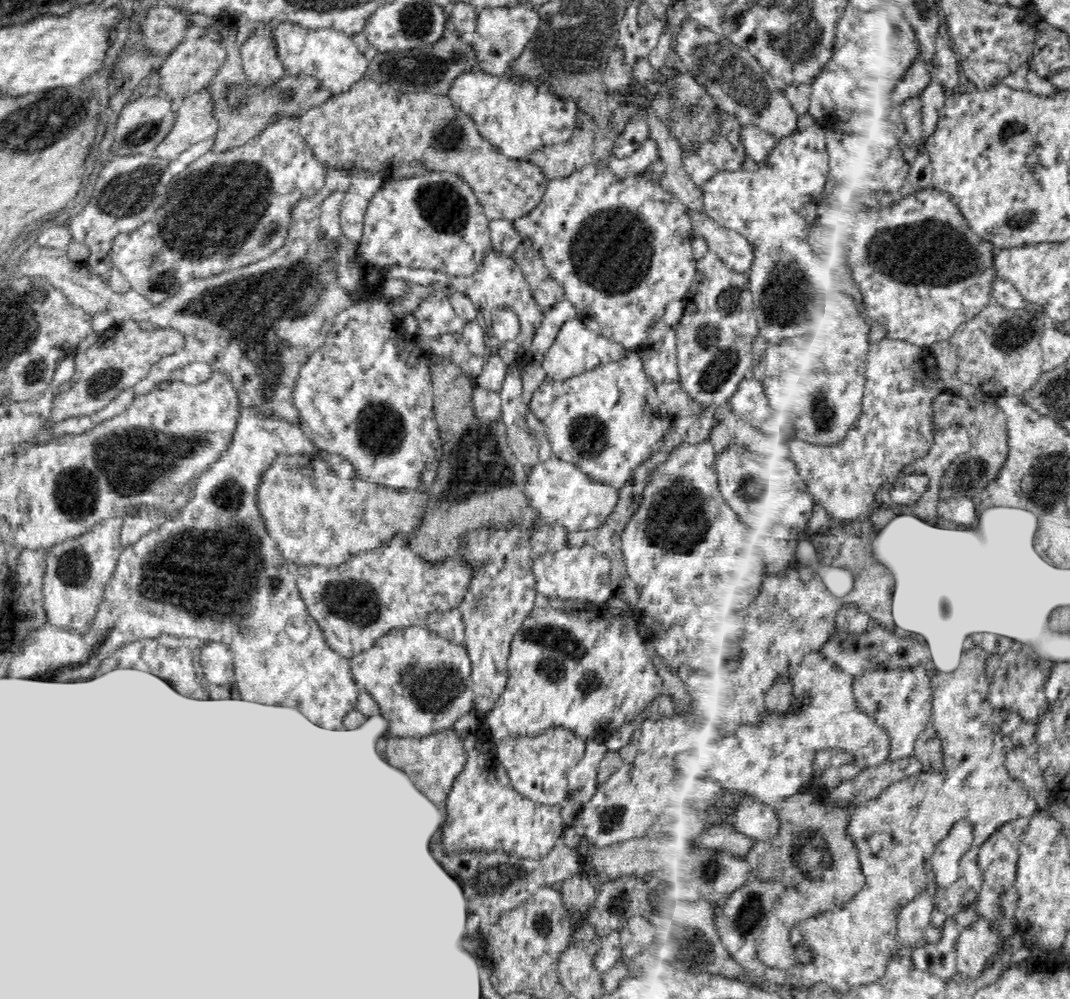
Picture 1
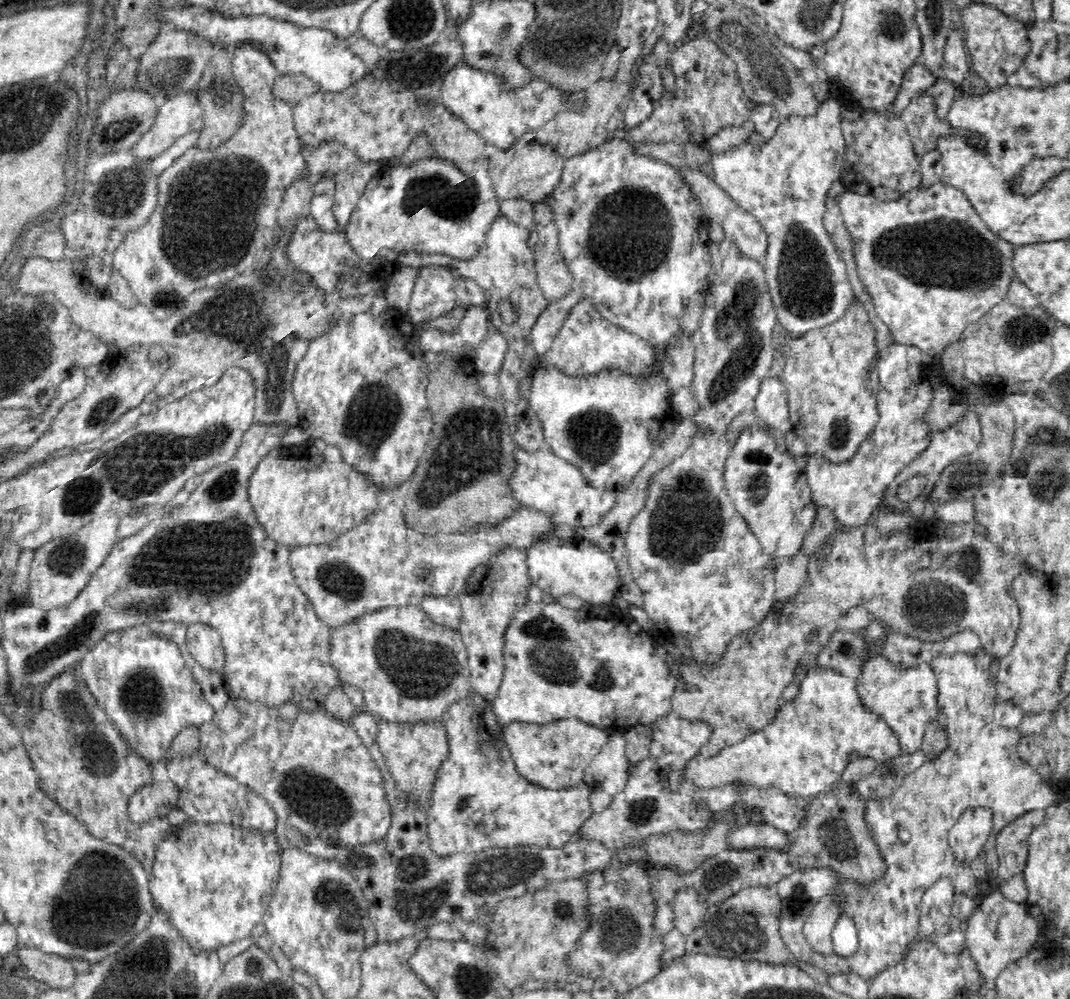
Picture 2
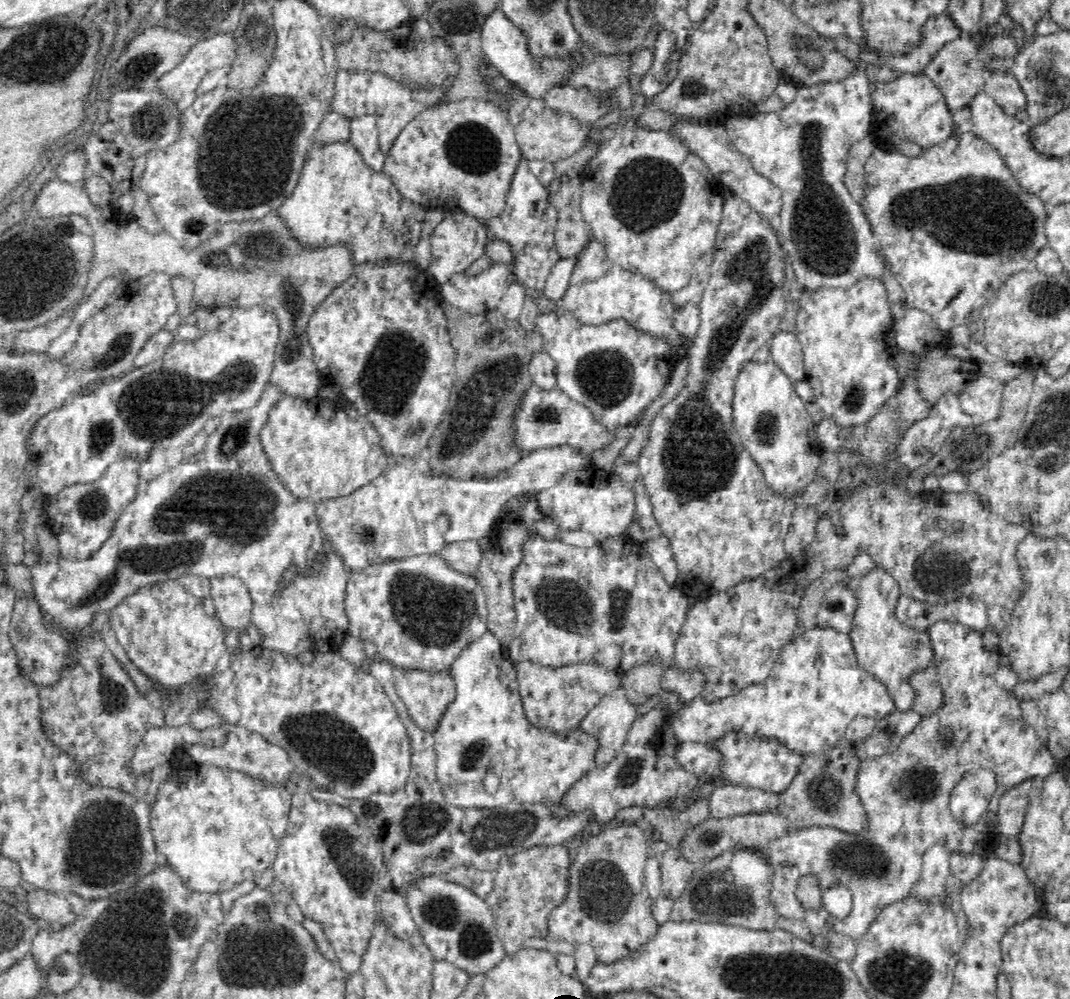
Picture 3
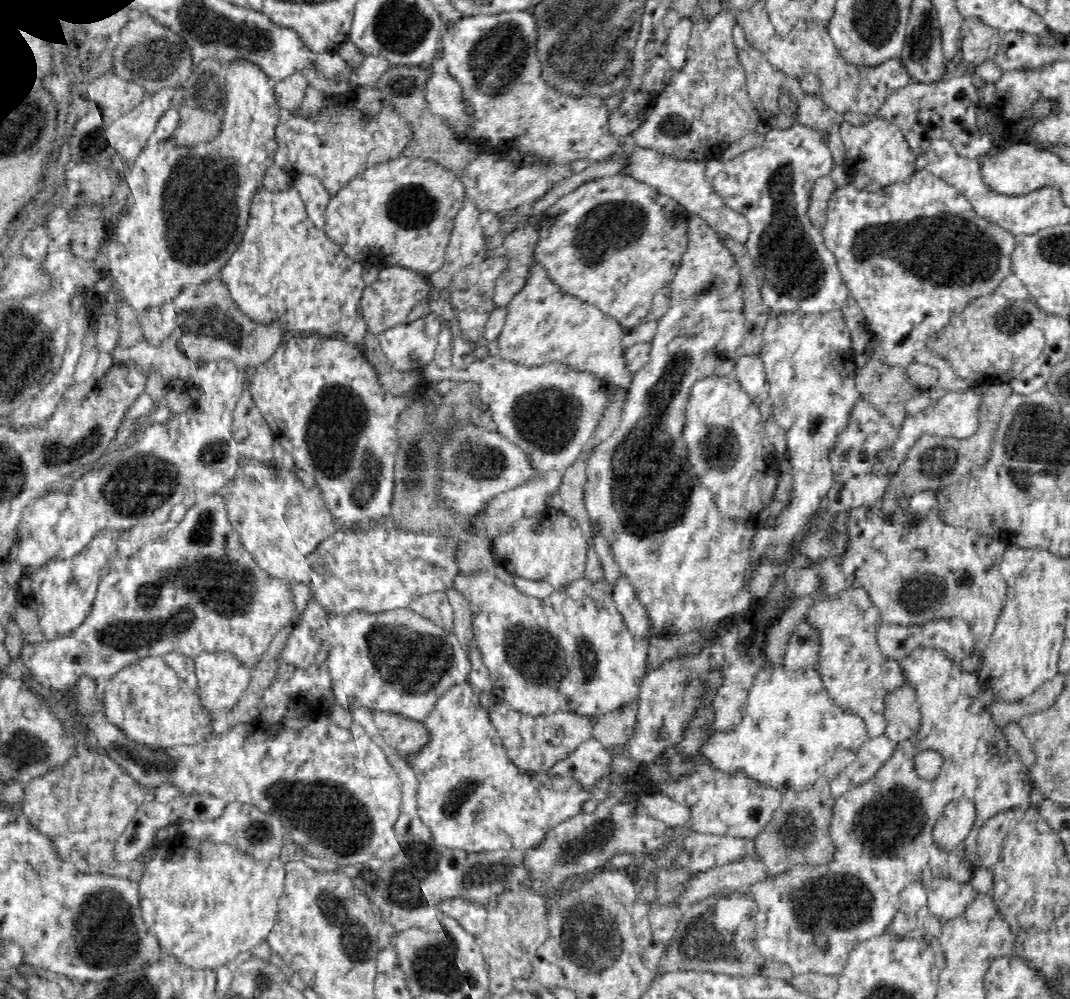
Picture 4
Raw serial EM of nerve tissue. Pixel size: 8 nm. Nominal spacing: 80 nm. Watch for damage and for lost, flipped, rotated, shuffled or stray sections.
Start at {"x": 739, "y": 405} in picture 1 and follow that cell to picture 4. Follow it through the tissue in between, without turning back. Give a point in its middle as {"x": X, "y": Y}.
{"x": 749, "y": 370}

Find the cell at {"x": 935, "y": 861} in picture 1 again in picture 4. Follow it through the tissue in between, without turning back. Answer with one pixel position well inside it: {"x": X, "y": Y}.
{"x": 959, "y": 817}

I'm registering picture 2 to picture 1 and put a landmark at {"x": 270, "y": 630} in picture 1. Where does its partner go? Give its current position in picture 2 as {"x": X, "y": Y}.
{"x": 257, "y": 608}

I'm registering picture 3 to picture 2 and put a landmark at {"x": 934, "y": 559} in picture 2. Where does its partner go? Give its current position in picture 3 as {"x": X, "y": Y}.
{"x": 940, "y": 524}

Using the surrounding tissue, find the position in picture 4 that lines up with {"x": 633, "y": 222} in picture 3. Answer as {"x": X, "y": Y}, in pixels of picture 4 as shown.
{"x": 589, "y": 258}

